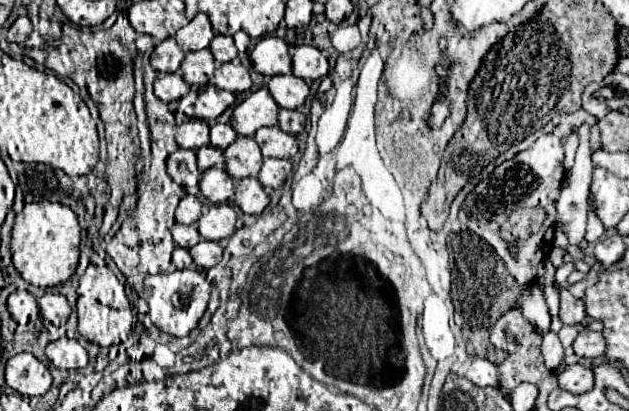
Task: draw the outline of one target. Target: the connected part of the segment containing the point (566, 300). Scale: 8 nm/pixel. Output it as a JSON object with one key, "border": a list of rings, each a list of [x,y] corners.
{"border":[[[559,289],[559,319],[563,325],[579,325],[585,319],[583,299],[575,299],[567,289]]]}

